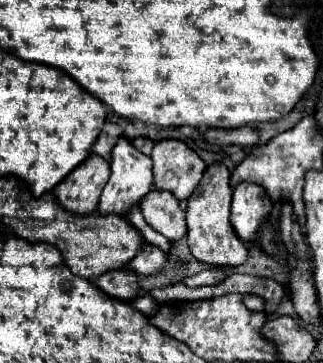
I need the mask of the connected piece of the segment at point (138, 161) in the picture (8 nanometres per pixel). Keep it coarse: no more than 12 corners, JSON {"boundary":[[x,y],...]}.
{"boundary":[[119,137],[99,211],[125,215],[153,187],[153,161]]}

